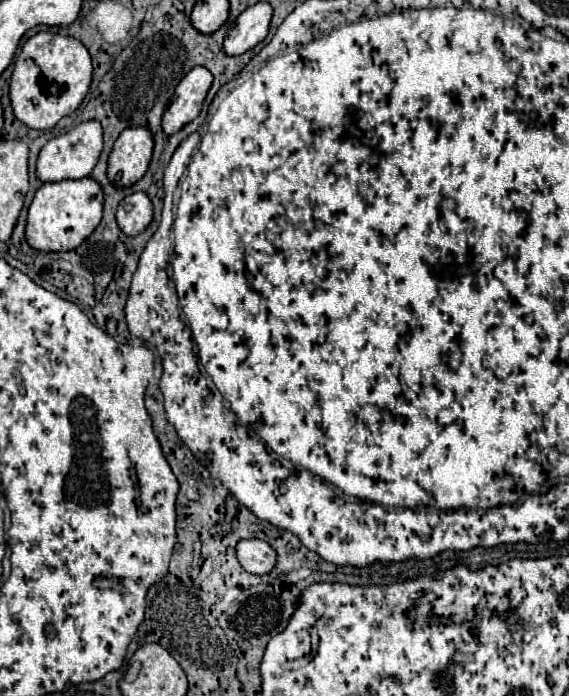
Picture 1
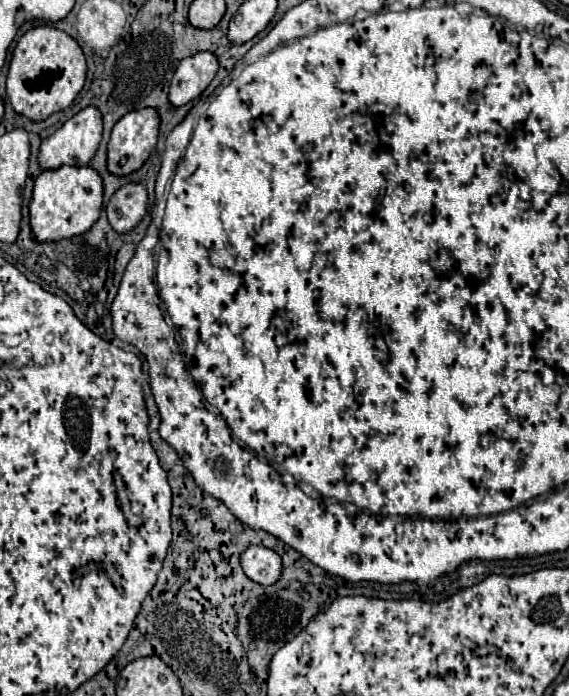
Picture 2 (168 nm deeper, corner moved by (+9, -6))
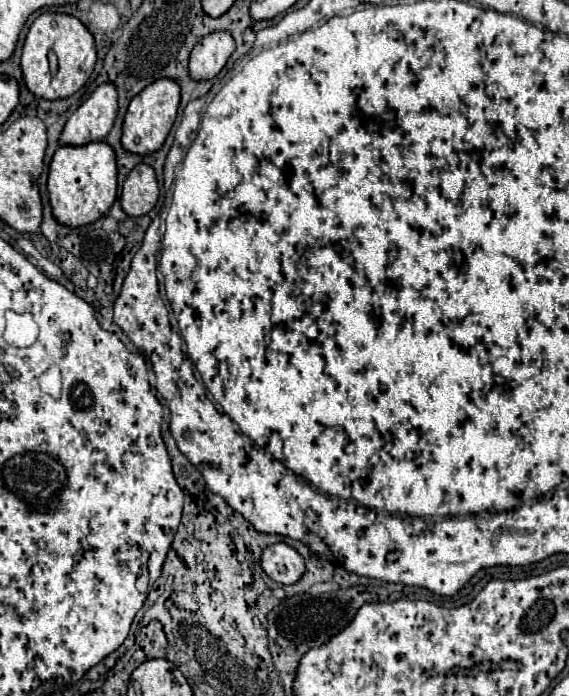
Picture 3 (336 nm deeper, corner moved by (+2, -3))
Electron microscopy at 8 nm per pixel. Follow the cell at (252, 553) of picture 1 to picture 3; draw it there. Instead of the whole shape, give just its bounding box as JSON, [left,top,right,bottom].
[261,543,305,585]

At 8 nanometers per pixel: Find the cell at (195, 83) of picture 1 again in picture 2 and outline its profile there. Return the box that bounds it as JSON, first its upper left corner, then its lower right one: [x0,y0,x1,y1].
[168,52,218,108]

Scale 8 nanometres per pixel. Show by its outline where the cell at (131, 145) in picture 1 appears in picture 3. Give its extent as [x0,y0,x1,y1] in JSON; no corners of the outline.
[123,79,181,155]

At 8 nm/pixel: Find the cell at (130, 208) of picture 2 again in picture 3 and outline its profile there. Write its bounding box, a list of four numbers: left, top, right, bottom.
[121,163,159,217]

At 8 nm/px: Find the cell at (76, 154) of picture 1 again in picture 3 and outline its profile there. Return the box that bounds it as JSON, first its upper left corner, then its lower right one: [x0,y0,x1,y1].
[61,83,117,145]

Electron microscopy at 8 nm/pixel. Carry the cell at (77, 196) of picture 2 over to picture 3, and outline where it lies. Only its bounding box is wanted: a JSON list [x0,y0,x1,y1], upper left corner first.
[47,141,117,227]

